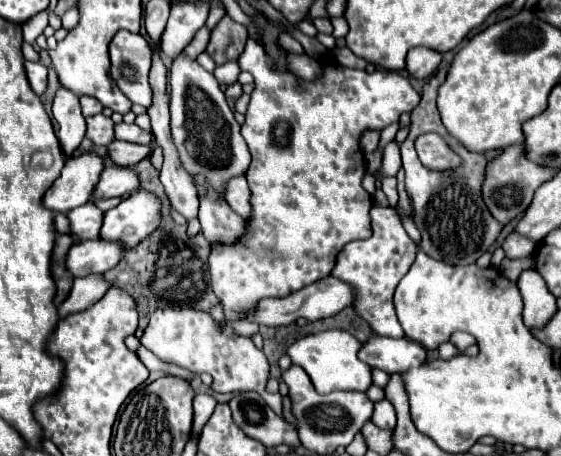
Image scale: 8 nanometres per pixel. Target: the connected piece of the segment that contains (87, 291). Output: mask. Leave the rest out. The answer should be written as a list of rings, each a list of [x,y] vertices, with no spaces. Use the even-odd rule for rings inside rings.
[[[91,275],[91,277],[79,277],[73,281],[69,297],[59,305],[59,319],[65,319],[71,313],[85,311],[91,307],[111,285],[103,279],[103,275]]]

